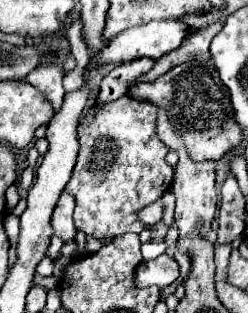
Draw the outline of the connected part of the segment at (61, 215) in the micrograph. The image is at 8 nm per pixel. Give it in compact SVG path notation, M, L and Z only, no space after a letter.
M63 191L57 205L55 205L55 211L53 211L53 217L51 217L51 227L53 227L53 233L57 237L61 237L63 241L73 241L75 239L75 225L73 225L73 209L75 209L75 201L73 197Z

